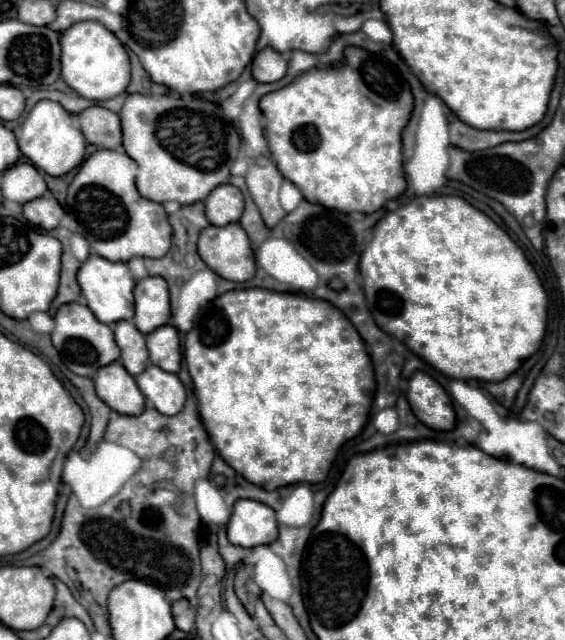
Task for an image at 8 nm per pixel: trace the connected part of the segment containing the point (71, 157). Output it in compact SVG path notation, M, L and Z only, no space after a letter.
M38 101L32 111L26 115L20 135L18 135L20 151L42 171L46 171L52 177L64 175L78 167L84 161L86 153L86 139L80 135L80 129L76 127L72 115L56 101Z

